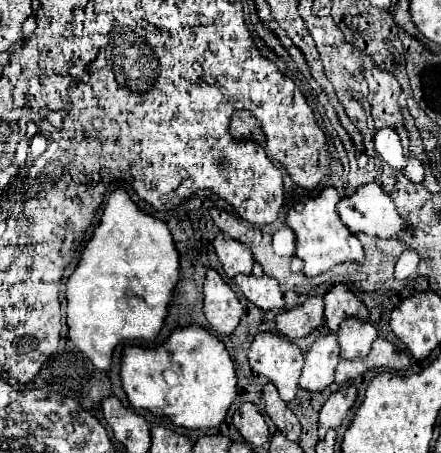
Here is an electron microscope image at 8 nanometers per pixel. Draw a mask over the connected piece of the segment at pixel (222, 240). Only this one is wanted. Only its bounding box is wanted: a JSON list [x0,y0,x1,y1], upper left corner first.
[213,233,255,277]

